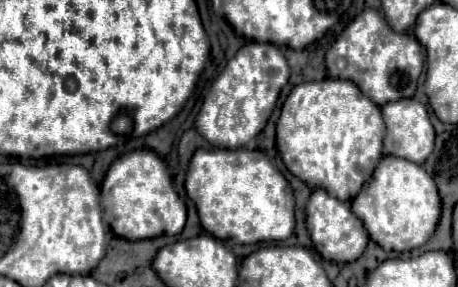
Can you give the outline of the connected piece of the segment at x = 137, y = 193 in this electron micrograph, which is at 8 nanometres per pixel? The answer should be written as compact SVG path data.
M133 150L119 156L109 166L101 184L103 220L119 238L145 240L161 234L179 234L185 226L185 204L173 190L165 162L153 150Z

